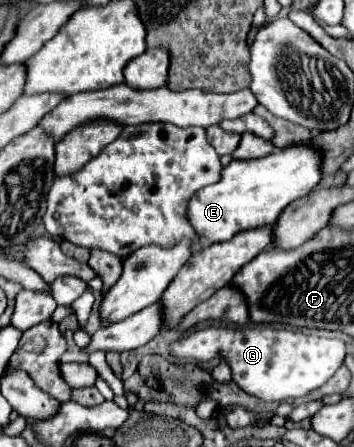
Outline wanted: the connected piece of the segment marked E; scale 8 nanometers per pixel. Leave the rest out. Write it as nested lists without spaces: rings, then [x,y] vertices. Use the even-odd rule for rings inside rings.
[[[295,145],[253,161],[233,159],[223,167],[217,183],[203,187],[189,199],[187,219],[197,235],[209,243],[227,241],[239,231],[271,225],[291,201],[307,195],[319,183],[319,159],[319,151],[311,145]]]

